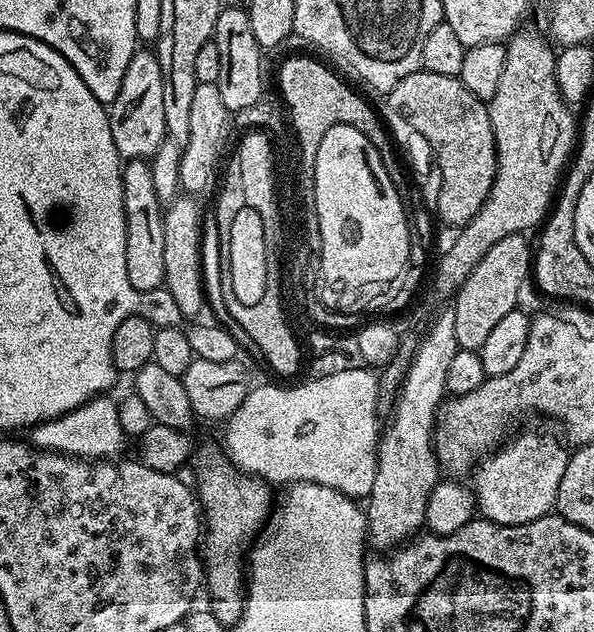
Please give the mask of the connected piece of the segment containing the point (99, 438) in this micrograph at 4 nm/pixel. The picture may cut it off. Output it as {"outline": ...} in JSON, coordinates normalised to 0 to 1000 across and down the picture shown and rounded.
{"outline":[[[177,623],[158,627],[140,642],[99,661],[57,671],[45,690],[47,701],[72,715],[104,715],[109,722],[141,725],[152,731],[202,723],[209,717],[204,714],[210,709],[214,688],[200,668],[199,634],[184,630]]]}

